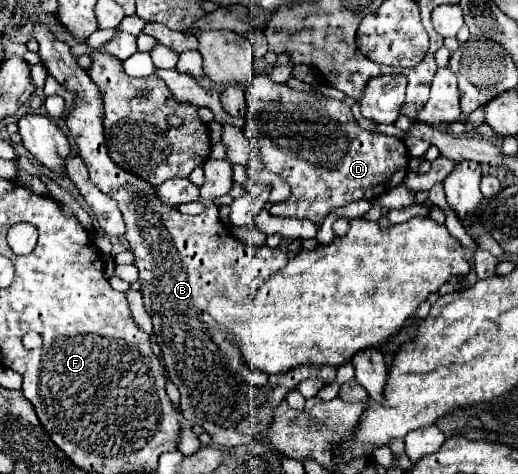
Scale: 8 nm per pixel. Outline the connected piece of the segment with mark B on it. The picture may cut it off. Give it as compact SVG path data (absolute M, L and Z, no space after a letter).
M34 22L32 26L32 36L40 46L38 52L48 74L74 96L66 126L90 172L90 182L100 192L112 196L124 216L126 240L134 254L134 266L140 272L138 282L142 284L144 306L152 316L168 378L180 390L182 416L188 422L200 424L212 436L214 444L226 448L250 444L258 434L270 428L274 410L302 380L318 376L328 384L336 376L336 368L328 366L300 366L280 376L256 372L246 366L240 350L232 346L230 336L206 312L208 300L216 294L230 296L238 302L250 292L256 292L272 272L286 266L288 254L282 248L266 246L250 246L250 252L246 252L246 244L228 234L228 228L220 220L218 206L208 204L204 212L196 216L182 214L176 206L168 206L156 196L156 186L120 168L108 156L100 90L80 66L76 68L76 60L66 42L58 40L44 22Z

